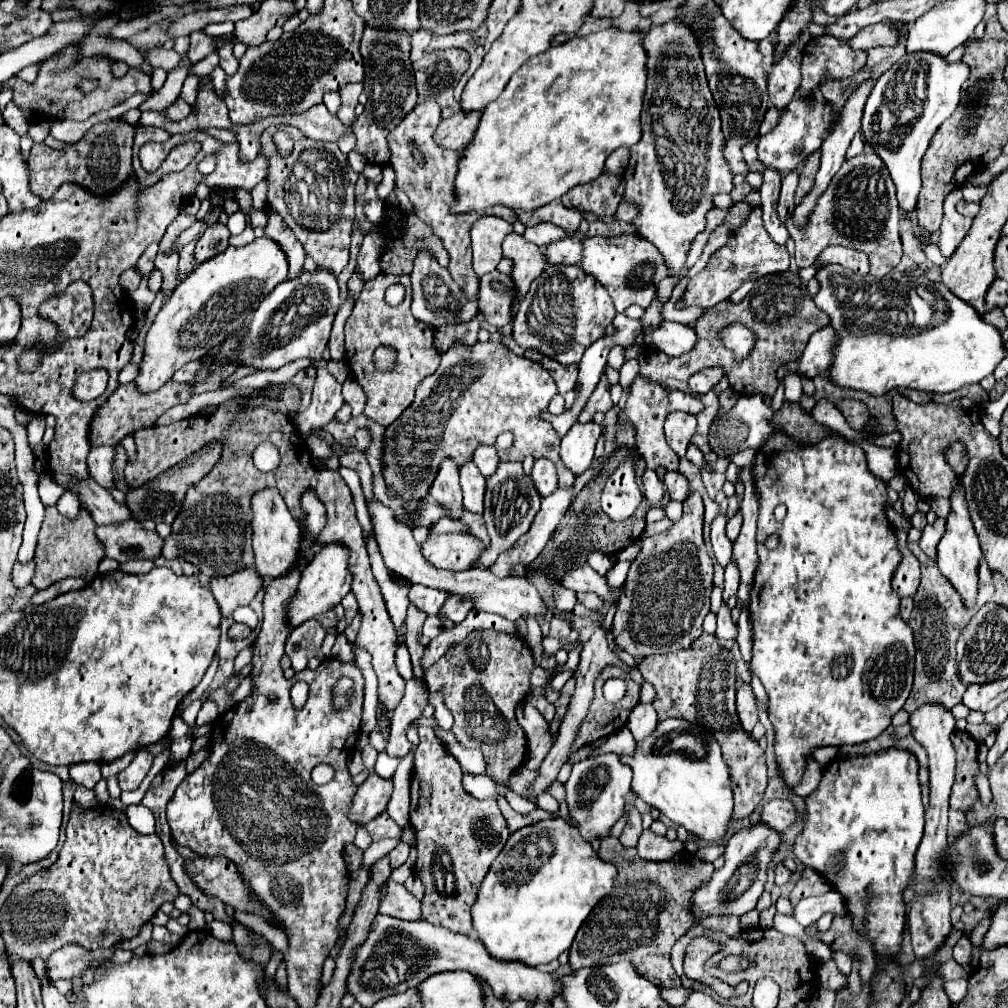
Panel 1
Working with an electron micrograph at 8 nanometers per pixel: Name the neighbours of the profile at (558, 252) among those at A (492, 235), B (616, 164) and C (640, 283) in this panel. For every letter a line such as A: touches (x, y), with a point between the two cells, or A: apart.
A: apart
B: apart
C: touches (582, 252)

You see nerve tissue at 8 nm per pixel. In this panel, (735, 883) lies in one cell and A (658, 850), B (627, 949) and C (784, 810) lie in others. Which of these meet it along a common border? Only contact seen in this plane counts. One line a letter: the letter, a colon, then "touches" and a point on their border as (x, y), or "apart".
A: apart
B: touches (712, 914)
C: touches (770, 826)

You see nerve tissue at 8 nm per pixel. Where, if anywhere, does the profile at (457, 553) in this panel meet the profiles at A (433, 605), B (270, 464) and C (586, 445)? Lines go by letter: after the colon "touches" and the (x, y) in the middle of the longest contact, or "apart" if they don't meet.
A: apart
B: apart
C: apart

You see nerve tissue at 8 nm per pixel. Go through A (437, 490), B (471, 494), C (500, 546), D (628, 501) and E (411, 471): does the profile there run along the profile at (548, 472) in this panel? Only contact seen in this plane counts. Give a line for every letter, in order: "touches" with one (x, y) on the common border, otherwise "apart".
A: apart
B: apart
C: touches (536, 486)
D: apart
E: touches (554, 465)

